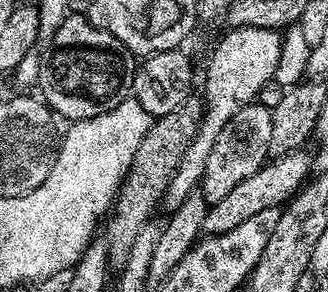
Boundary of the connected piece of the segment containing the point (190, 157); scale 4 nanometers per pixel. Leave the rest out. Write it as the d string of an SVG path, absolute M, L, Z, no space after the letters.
M242 27L240 29L227 28L226 34L218 41L218 46L210 53L210 62L206 65L206 93L204 92L204 108L202 121L198 124L192 143L188 151L180 159L172 179L168 183L160 202L163 210L169 211L180 207L190 193L201 186L204 175L204 163L208 163L208 155L220 139L220 131L246 105L257 98L264 86L275 80L274 72L282 61L282 37L277 29L264 27Z

